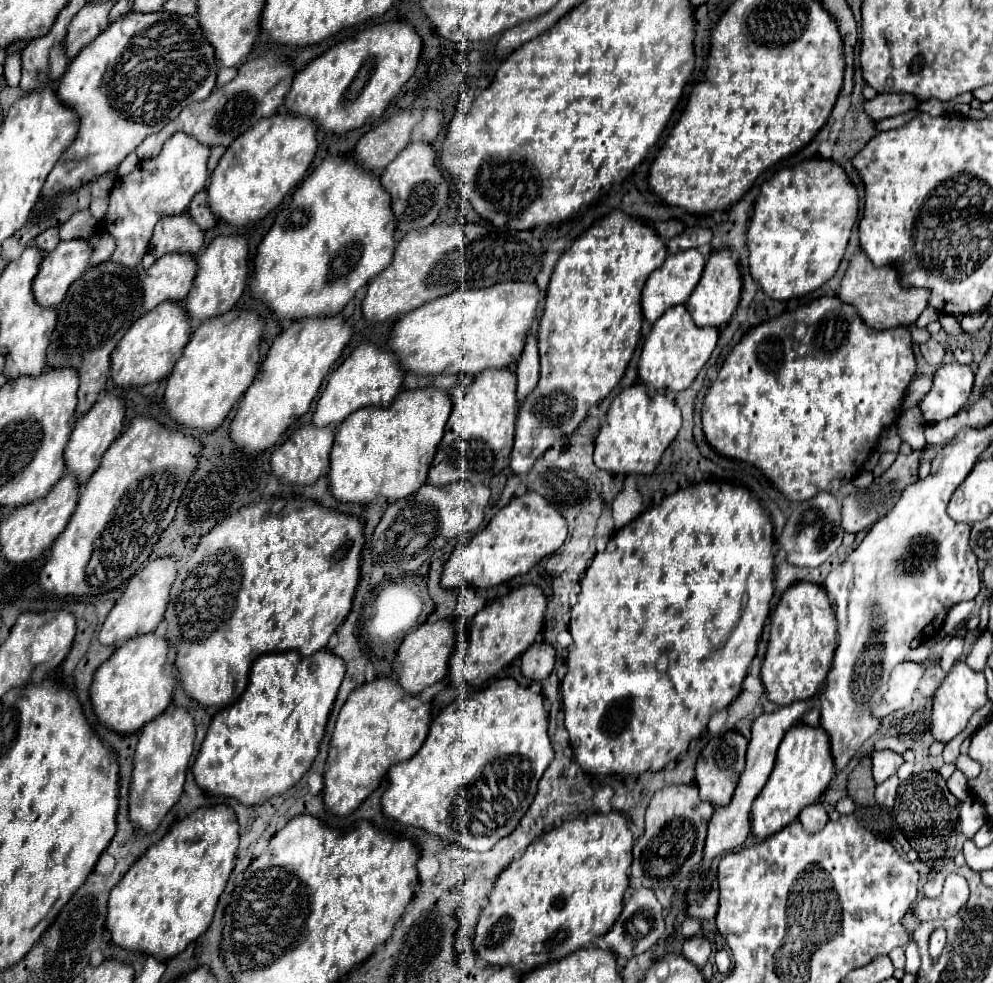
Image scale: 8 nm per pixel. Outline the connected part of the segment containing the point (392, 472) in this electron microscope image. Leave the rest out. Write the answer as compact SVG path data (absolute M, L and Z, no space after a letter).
M425 387L425 389L401 391L387 409L363 407L351 413L337 427L335 443L331 449L329 489L333 497L343 503L367 505L375 501L377 497L385 497L391 501L391 499L403 499L407 495L413 495L427 481L427 471L429 471L431 459L435 457L435 449L443 437L451 407L453 407L453 401L449 393L435 387Z

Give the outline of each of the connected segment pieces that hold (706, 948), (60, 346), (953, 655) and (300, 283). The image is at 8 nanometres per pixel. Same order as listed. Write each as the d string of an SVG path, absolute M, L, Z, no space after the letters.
M695 935L683 943L683 957L697 967L705 967L709 955L711 955L711 943L707 937Z
M103 263L103 267L89 267L83 277L69 287L67 297L59 305L57 325L51 333L51 343L47 347L47 367L77 369L77 419L81 419L95 405L101 391L105 389L111 369L111 351L125 335L125 331L139 319L141 303L143 291L137 271L121 267L117 263Z
M955 635L955 637L951 637L951 641L943 647L939 665L941 665L945 671L949 671L961 657L963 657L963 639Z
M329 157L299 185L295 199L277 215L271 231L259 243L249 283L251 297L263 301L277 321L337 315L355 297L359 287L367 285L369 279L391 263L395 251L393 231L391 197L383 191L377 175L359 169L353 159Z

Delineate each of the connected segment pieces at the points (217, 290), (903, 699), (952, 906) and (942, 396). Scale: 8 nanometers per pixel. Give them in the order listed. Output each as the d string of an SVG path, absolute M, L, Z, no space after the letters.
M217 237L209 243L209 247L197 259L199 271L193 281L193 289L185 299L185 311L191 321L209 321L219 317L237 303L243 295L245 279L247 279L247 241L245 237Z
M899 663L891 671L887 693L883 695L877 707L871 707L871 713L877 715L877 719L883 719L897 709L909 707L921 677L923 677L923 667L919 663Z
M951 875L945 881L943 895L937 899L923 897L917 901L913 909L913 917L917 923L931 921L931 919L949 919L953 917L969 899L969 885L961 875Z
M943 363L933 377L931 391L919 401L921 421L935 425L953 417L969 399L973 389L973 367L961 363Z

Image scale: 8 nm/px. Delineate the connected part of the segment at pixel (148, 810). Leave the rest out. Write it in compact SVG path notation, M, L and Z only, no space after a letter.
M169 707L165 713L149 721L139 733L139 745L135 749L131 787L129 787L129 819L135 829L153 833L167 811L179 801L185 783L185 765L193 755L195 725L187 709Z

